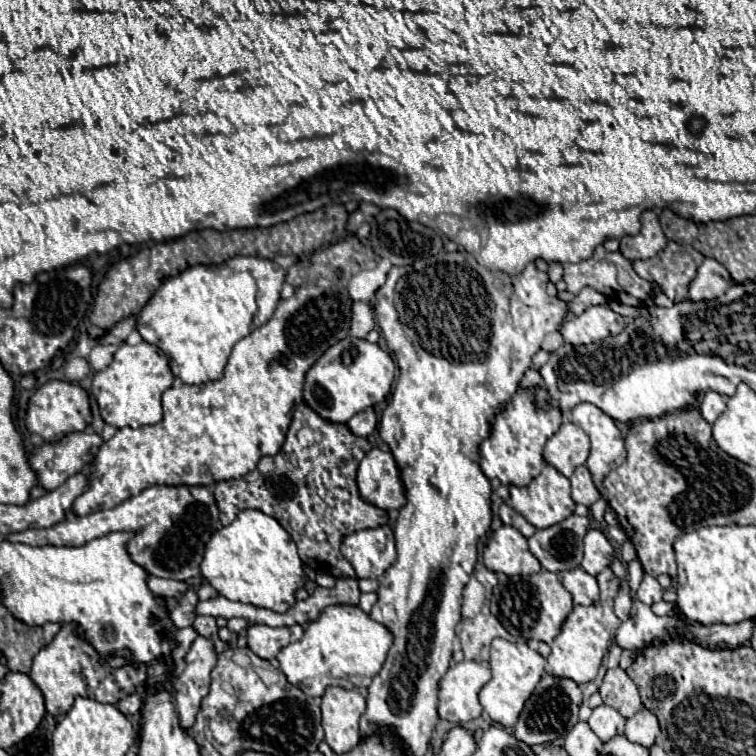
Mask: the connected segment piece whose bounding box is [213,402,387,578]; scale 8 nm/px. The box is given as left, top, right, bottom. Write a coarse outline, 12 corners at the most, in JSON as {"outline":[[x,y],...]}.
{"outline":[[297,404],[285,444],[213,486],[221,524],[261,510],[305,566],[387,524],[357,492],[369,440]]}

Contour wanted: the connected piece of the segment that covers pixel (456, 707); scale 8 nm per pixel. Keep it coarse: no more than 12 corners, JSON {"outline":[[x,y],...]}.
{"outline":[[473,660],[439,680],[439,716],[467,724],[481,716],[479,690],[491,670]]}

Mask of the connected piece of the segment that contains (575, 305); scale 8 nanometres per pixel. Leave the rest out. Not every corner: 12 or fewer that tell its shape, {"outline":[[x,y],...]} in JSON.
{"outline":[[583,288],[569,310],[579,316],[589,306],[607,304],[607,298],[593,288]]}

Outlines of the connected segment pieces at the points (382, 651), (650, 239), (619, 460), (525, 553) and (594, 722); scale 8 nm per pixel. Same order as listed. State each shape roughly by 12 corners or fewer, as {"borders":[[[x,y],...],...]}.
{"borders":[[[329,606],[279,670],[307,696],[375,676],[393,634],[359,606]],[[655,212],[641,216],[637,236],[623,236],[627,260],[653,258],[667,244]],[[581,402],[571,422],[591,438],[587,468],[597,490],[625,462],[615,420]],[[513,526],[492,532],[483,558],[489,570],[529,576],[542,569]],[[601,704],[589,718],[591,730],[603,740],[623,734],[625,718]]]}

